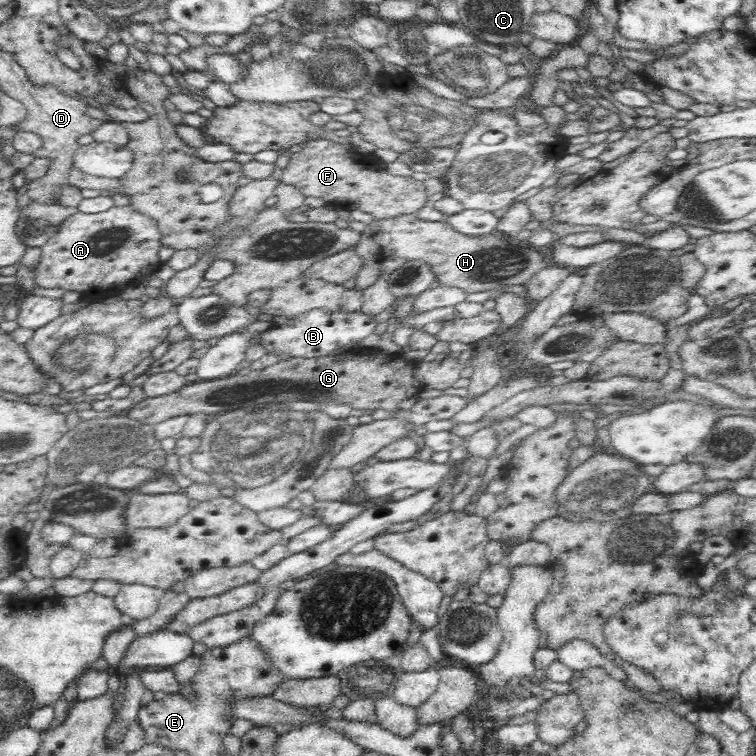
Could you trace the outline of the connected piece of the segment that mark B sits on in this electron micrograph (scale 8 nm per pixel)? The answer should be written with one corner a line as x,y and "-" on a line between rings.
324,309
310,310
297,318
288,319
279,328
273,327
260,333
258,345
264,346
267,352
287,354
290,358
318,358
330,355
339,346
351,345
364,340
375,332
375,317
360,313
330,313

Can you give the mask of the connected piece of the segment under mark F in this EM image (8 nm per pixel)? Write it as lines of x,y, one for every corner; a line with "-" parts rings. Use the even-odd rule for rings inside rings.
325,138
307,142
299,152
291,155
279,180
282,184
295,186
305,197
316,196
326,203
351,205
355,209
370,213
378,220
417,213
422,206
429,204
422,181
400,178
386,169
372,170
372,166
358,163
358,154
352,152
352,146

